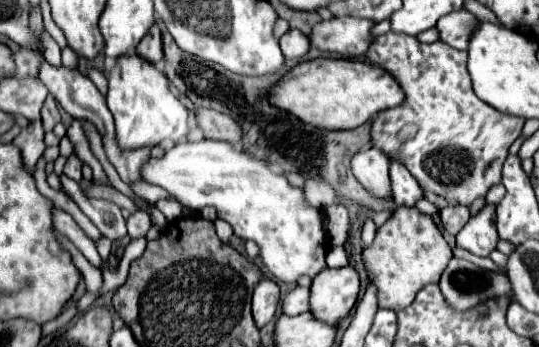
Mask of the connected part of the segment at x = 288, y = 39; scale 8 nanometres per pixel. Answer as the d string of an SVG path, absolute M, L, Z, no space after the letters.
M287 30L281 36L281 52L285 58L297 58L301 60L309 50L309 38L301 34L299 30Z

